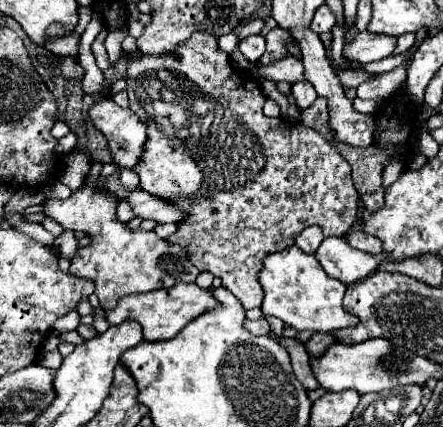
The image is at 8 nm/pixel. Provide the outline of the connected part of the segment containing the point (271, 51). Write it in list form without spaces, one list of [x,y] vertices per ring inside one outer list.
[[[275,27],[273,31],[269,31],[269,33],[265,35],[265,39],[267,39],[267,51],[265,51],[265,55],[261,57],[261,63],[263,63],[263,65],[269,65],[271,61],[277,61],[277,59],[285,57],[285,55],[289,53],[289,51],[287,51],[287,45],[289,45],[289,43],[295,45],[295,39],[293,39],[285,29],[279,29],[279,27]]]

